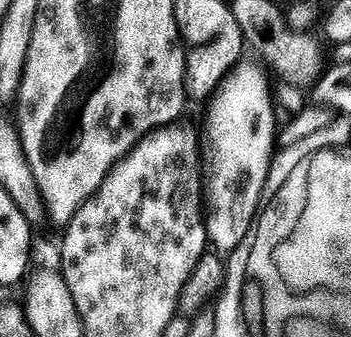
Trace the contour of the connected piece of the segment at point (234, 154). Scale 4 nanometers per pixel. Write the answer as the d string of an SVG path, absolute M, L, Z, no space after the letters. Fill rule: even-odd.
M254 66L239 70L226 78L209 103L211 116L206 134L204 130L208 143L206 236L209 245L218 252L235 250L255 229L256 219L264 206L262 193L268 190L266 181L280 131L269 80Z

